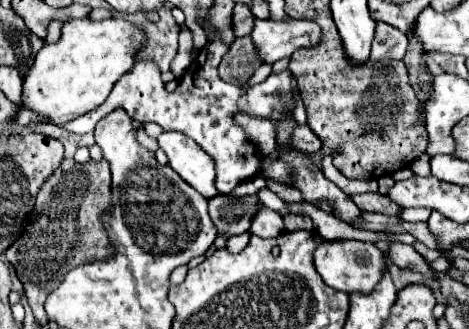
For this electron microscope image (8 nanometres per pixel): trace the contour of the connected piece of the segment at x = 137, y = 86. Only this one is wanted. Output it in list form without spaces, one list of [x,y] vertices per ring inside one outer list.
[[[210,38],[208,44],[192,60],[192,66],[180,78],[178,90],[174,92],[166,92],[161,72],[155,62],[136,60],[136,68],[132,68],[128,76],[116,82],[116,88],[110,92],[108,100],[100,108],[66,122],[62,128],[66,128],[72,134],[86,134],[94,130],[96,122],[102,120],[106,114],[110,114],[116,108],[122,108],[136,122],[156,122],[164,130],[174,130],[190,136],[204,152],[208,152],[216,160],[216,188],[220,190],[220,194],[232,194],[236,186],[258,176],[258,172],[262,170],[260,150],[244,132],[244,128],[234,122],[234,116],[244,112],[254,118],[268,118],[272,122],[280,122],[294,110],[294,90],[290,72],[270,74],[264,82],[254,84],[250,88],[240,88],[236,84],[222,82],[216,68],[226,52],[228,44],[224,44],[220,38]]]

